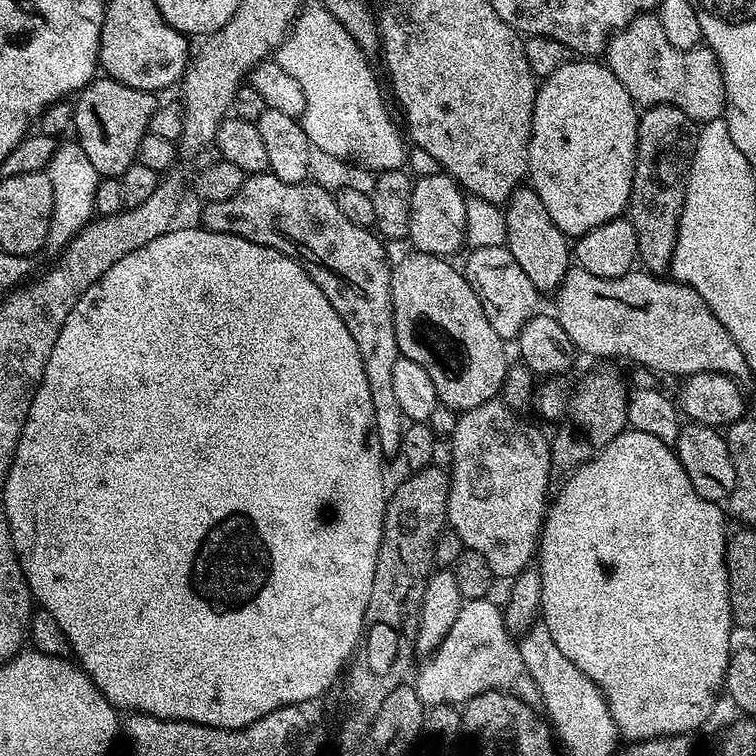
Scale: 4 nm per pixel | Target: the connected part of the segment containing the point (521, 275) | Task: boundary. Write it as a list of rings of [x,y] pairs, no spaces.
[[[506,246],[475,248],[468,255],[466,275],[478,294],[486,319],[500,337],[515,339],[521,326],[537,313],[540,293]]]

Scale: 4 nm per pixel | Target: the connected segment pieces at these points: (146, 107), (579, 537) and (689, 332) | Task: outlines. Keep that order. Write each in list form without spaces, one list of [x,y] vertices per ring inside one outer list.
[[[96,78],[80,89],[74,107],[74,136],[94,164],[94,169],[104,178],[123,176],[131,164],[137,163],[138,146],[149,132],[148,123],[158,107],[157,97],[117,80]]]
[[[625,430],[622,434],[618,434],[618,438],[614,438],[614,442],[610,442],[602,451],[596,453],[591,460],[587,460],[585,464],[581,464],[571,476],[567,477],[566,482],[561,484],[564,485],[561,486],[560,493],[557,496],[555,493],[554,499],[547,505],[546,519],[540,529],[540,542],[538,545],[538,571],[542,578],[540,612],[542,613],[542,623],[550,630],[550,638],[554,638],[554,646],[558,646],[558,650],[562,650],[562,654],[566,654],[566,658],[570,658],[570,662],[574,662],[574,666],[578,666],[578,670],[582,670],[582,674],[586,674],[586,678],[590,678],[596,683],[598,690],[604,695],[604,701],[608,703],[608,709],[616,723],[616,731],[623,739],[625,736],[625,741],[639,742],[642,740],[654,740],[657,736],[692,734],[692,731],[699,724],[707,722],[708,715],[711,714],[712,707],[716,704],[716,695],[721,695],[722,689],[725,687],[724,677],[727,674],[728,660],[731,659],[734,651],[734,644],[732,644],[734,625],[732,622],[732,611],[730,610],[730,598],[728,597],[728,571],[726,570],[726,562],[724,561],[724,548],[728,545],[729,537],[729,533],[727,531],[724,532],[725,509],[717,501],[702,498],[694,490],[694,486],[690,482],[686,470],[682,470],[682,462],[676,458],[675,451],[667,443],[659,440],[658,437],[654,437],[652,434],[640,433],[633,430]]]
[[[572,266],[556,288],[554,298],[555,318],[562,330],[570,334],[570,342],[577,353],[604,356],[600,358],[621,356],[624,360],[633,360],[633,365],[646,368],[652,374],[665,372],[666,375],[672,376],[675,372],[721,372],[737,382],[749,379],[748,363],[742,350],[738,350],[726,326],[722,326],[722,322],[714,318],[714,310],[706,306],[702,294],[698,294],[698,290],[694,290],[689,284],[679,283],[672,278],[661,278],[644,270],[633,270],[618,278],[598,278],[585,268]]]

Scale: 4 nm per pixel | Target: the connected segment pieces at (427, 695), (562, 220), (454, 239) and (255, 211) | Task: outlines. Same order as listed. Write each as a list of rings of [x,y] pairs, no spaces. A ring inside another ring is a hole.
[[[490,598],[465,601],[462,610],[459,611],[457,621],[446,634],[446,638],[437,646],[435,652],[427,657],[428,660],[420,668],[420,673],[414,679],[414,687],[418,698],[426,706],[438,704],[450,704],[463,706],[470,698],[474,698],[483,692],[505,692],[522,702],[533,706],[541,703],[540,691],[530,678],[526,670],[526,662],[522,662],[520,645],[514,639],[507,626],[505,626],[503,609],[491,601]]]
[[[576,58],[550,74],[537,87],[532,111],[532,137],[528,147],[530,186],[542,198],[546,214],[554,226],[569,238],[579,238],[590,230],[625,215],[636,165],[636,125],[638,108],[618,78],[603,63],[592,58]]]
[[[445,172],[425,173],[414,183],[411,194],[411,218],[408,227],[408,240],[411,247],[422,253],[430,253],[432,256],[451,257],[460,246],[465,245],[465,224],[467,197],[463,189],[450,175]]]
[[[269,171],[249,175],[242,190],[238,190],[234,198],[226,198],[226,202],[204,204],[204,213],[201,214],[199,223],[209,232],[234,234],[238,238],[270,246],[286,254],[295,264],[300,264],[302,270],[306,270],[314,286],[318,286],[318,290],[326,294],[330,306],[338,310],[342,322],[346,322],[346,330],[350,330],[350,338],[354,338],[354,346],[358,346],[358,354],[362,354],[362,370],[366,370],[370,402],[374,402],[374,426],[378,434],[380,455],[384,458],[396,458],[400,456],[406,421],[402,414],[402,406],[398,406],[398,397],[394,394],[394,362],[398,362],[401,355],[398,338],[394,334],[390,294],[392,264],[390,259],[388,260],[387,250],[384,249],[385,241],[372,228],[363,228],[350,222],[350,218],[344,217],[338,211],[335,195],[331,191],[327,192],[322,185],[312,183],[287,184]]]

